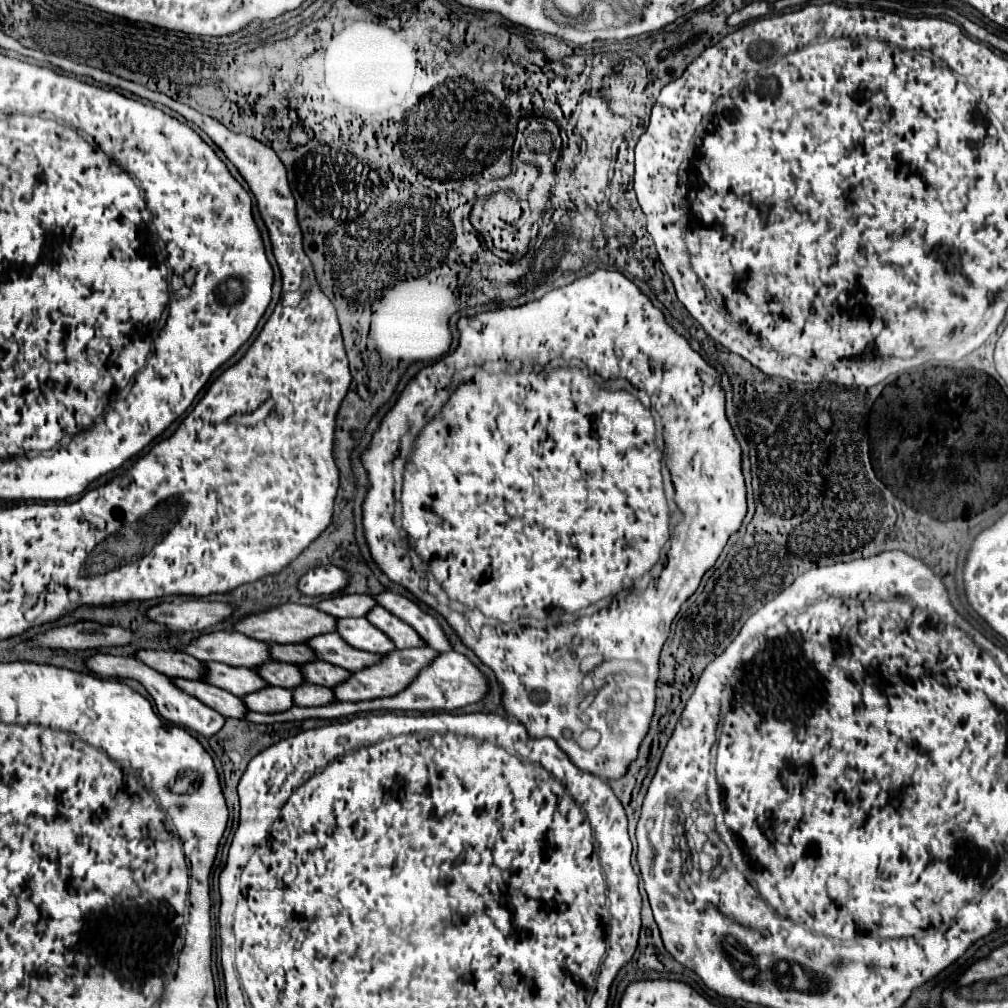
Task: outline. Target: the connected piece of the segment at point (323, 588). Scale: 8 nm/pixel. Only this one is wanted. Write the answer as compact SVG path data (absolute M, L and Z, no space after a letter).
M321 565L309 569L299 581L299 589L305 595L335 595L349 585L351 575L337 565Z

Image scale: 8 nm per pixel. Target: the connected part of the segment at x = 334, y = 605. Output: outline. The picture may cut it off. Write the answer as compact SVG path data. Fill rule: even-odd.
M337 595L333 599L321 601L317 607L337 619L341 617L365 617L377 601L371 595Z

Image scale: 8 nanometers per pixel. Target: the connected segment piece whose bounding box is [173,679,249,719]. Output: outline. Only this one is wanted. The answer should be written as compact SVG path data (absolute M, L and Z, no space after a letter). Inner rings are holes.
M173 679L177 687L181 687L185 693L197 697L205 705L213 707L219 711L223 717L233 717L233 719L245 719L245 709L243 699L227 693L225 689L219 689L215 685L207 685L205 681L185 681L185 679Z

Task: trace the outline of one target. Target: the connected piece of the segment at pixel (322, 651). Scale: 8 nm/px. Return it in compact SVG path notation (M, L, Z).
M327 633L327 635L313 637L309 645L317 653L317 657L321 657L321 661L339 665L349 671L357 671L357 669L363 669L365 665L373 665L373 661L377 661L379 657L377 653L351 647L349 643L341 639L339 633Z

